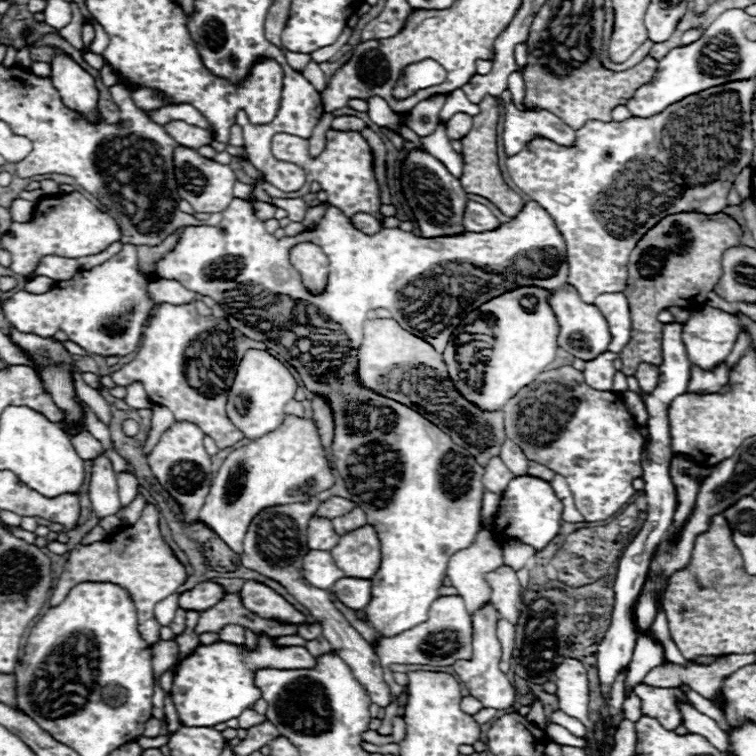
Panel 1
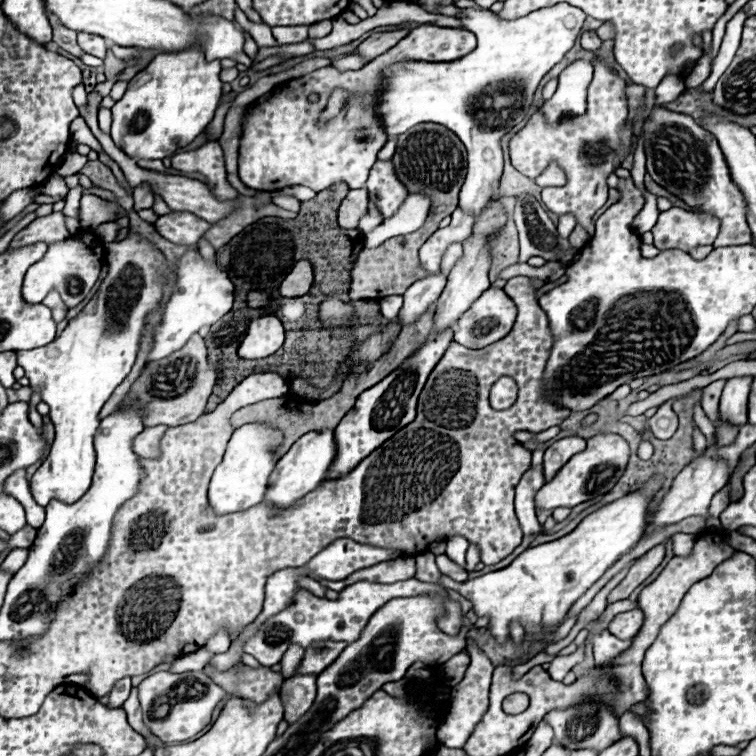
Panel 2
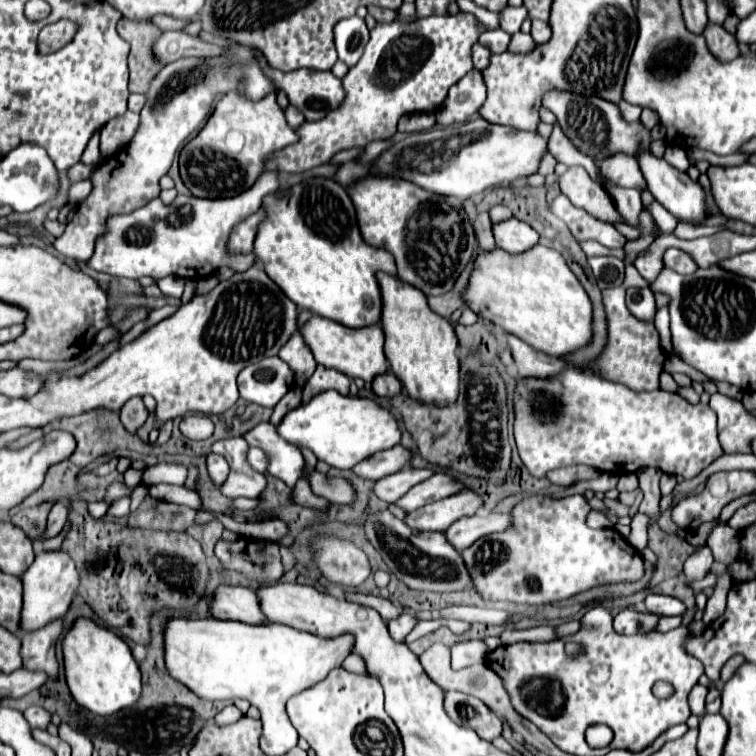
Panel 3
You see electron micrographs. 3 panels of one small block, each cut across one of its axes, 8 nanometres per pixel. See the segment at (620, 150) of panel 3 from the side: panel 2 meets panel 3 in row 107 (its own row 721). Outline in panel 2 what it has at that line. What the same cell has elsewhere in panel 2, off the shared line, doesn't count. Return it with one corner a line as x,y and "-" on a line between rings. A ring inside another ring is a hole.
582,704
580,708
568,708
566,712
548,712
544,716
544,722
554,730
554,742
568,750
588,748
594,752
602,752
622,738
616,716
612,716
612,712
604,708
604,704

